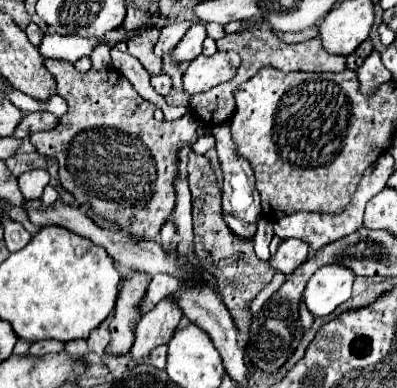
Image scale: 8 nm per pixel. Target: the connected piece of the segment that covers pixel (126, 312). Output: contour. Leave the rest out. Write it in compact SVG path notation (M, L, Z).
M136 272L134 276L126 278L120 286L120 294L116 300L116 314L110 324L112 340L108 344L108 350L112 354L124 354L132 348L134 342L134 328L138 322L138 304L146 294L146 286L150 282L150 276Z

